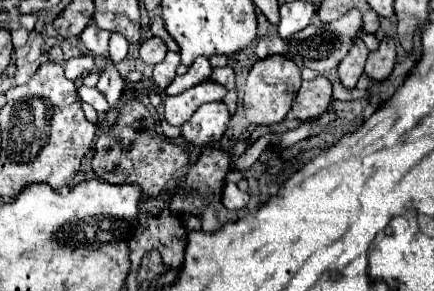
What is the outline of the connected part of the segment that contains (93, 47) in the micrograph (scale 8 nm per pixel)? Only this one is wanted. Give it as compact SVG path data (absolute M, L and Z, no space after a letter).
M90 22L84 32L80 34L80 40L82 44L92 52L92 54L98 54L98 56L108 56L108 40L110 40L110 32L108 30L102 30L100 26L96 26L94 22Z

